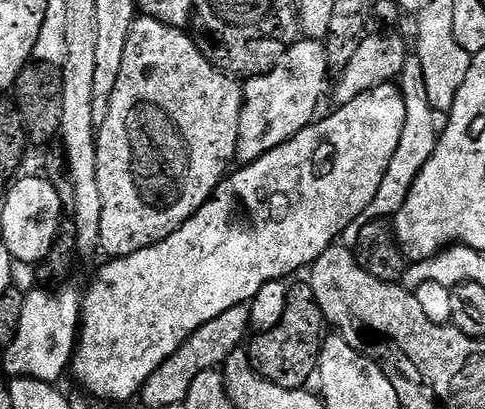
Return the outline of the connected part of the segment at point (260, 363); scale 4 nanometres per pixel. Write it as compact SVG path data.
M310 283L292 284L287 290L285 315L281 317L281 323L250 338L249 352L255 370L286 389L304 388L308 384L307 380L316 376L328 329L327 316L321 311L321 303L317 303L317 295L313 295Z

